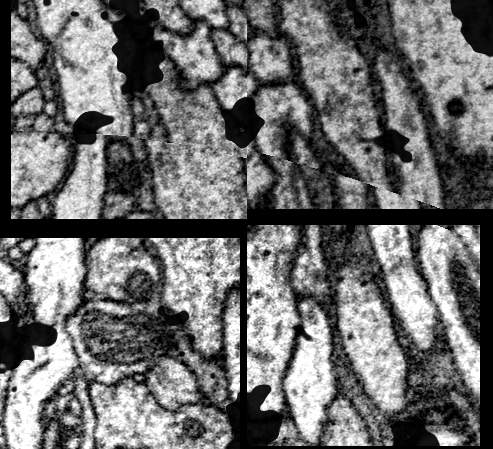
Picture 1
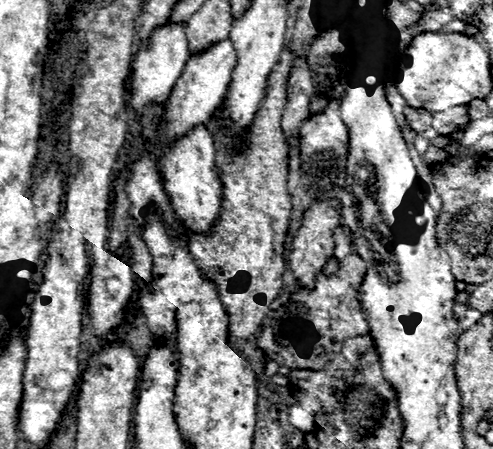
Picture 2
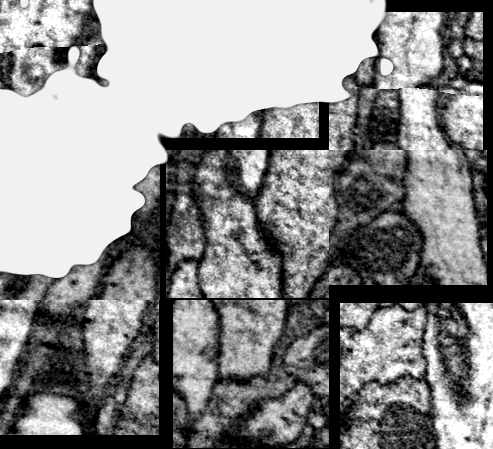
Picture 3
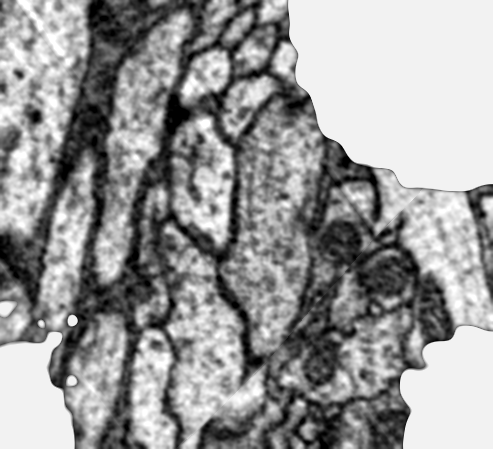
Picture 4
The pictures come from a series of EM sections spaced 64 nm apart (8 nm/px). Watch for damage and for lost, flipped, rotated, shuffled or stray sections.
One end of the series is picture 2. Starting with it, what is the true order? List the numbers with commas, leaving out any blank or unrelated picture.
2, 4, 3, 1

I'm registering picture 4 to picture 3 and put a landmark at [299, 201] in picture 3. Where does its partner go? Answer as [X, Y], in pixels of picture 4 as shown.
[263, 242]

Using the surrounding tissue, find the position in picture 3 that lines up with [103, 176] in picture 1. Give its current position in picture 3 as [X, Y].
[403, 130]

